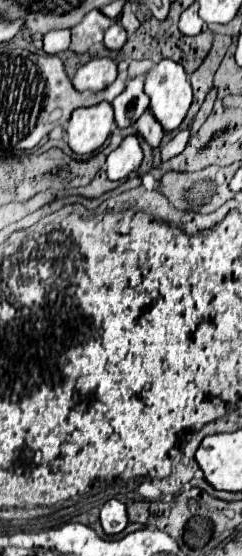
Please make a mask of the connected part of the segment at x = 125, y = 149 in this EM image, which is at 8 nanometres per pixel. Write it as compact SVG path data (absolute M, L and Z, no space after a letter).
M130 134L124 138L124 142L108 156L106 160L106 174L110 180L124 180L134 170L140 168L144 160L144 152L140 148L138 136Z

